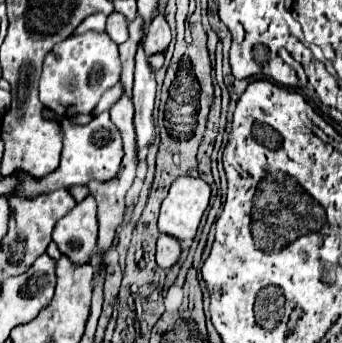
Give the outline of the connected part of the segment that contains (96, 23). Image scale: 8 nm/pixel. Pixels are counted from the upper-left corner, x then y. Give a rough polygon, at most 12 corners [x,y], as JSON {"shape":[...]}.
{"shape":[[88,16],[78,28],[76,34],[96,30],[104,32],[104,16]]}

